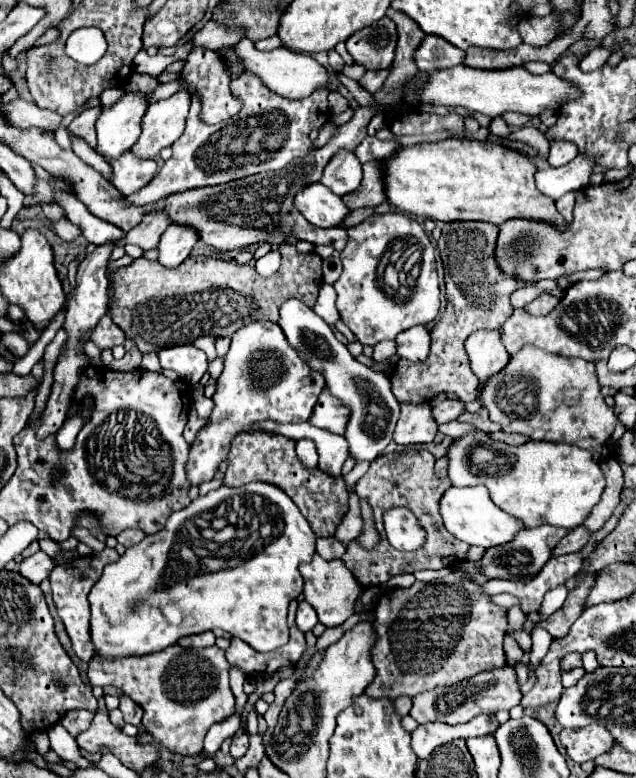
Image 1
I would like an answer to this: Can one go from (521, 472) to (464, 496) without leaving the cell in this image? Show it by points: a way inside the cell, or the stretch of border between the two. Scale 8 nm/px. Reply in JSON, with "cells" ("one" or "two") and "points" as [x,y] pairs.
{"cells":"two","points":[[477,486],[488,488],[490,499],[492,499],[494,505],[502,509],[502,511],[520,518],[525,528]]}

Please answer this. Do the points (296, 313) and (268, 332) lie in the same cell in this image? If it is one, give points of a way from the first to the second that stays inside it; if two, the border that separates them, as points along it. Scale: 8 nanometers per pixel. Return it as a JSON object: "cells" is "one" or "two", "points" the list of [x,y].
{"cells":"two","points":[[277,323],[284,332],[285,340],[288,340],[290,347],[312,369]]}

